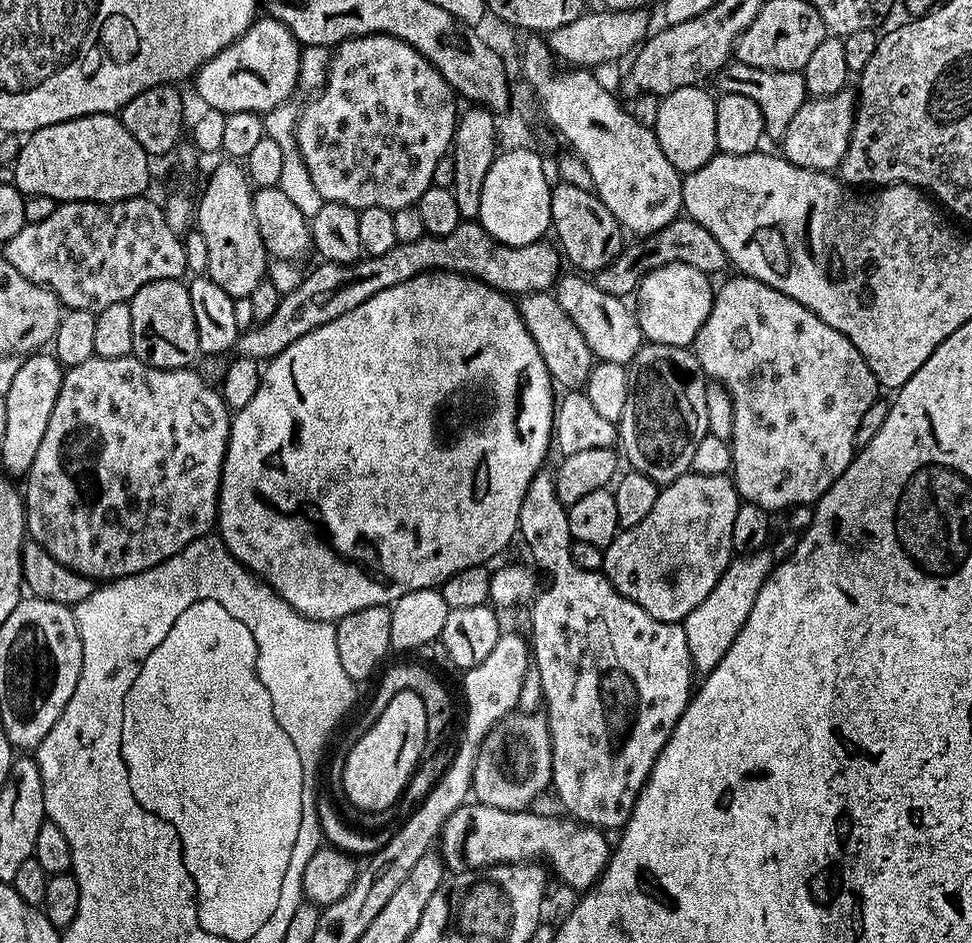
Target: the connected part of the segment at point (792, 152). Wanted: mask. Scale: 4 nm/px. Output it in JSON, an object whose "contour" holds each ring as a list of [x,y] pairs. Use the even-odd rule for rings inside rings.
{"contour":[[[845,90],[833,96],[822,96],[819,98],[809,98],[794,114],[790,126],[786,126],[786,134],[782,141],[782,155],[785,160],[796,164],[799,168],[814,168],[817,172],[831,173],[839,169],[840,162],[844,157],[844,148],[848,145],[848,133],[852,131],[852,119],[856,117],[857,97]]]}

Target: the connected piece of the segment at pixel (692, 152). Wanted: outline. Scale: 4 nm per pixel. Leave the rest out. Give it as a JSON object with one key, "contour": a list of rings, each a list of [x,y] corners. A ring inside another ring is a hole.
{"contour":[[[686,86],[682,90],[674,90],[659,101],[654,127],[658,146],[662,146],[662,154],[670,158],[672,165],[681,174],[706,166],[706,162],[710,162],[718,152],[714,134],[717,97],[711,96],[706,89],[704,86]]]}

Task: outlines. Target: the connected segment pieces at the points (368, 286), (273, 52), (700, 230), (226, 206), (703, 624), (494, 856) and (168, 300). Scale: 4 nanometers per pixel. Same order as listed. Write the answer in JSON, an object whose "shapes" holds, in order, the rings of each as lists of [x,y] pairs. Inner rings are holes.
{"shapes":[[[[465,219],[450,234],[426,234],[418,238],[418,242],[396,243],[381,256],[364,256],[354,264],[317,263],[317,268],[309,276],[307,273],[293,292],[281,295],[274,318],[252,326],[256,328],[243,329],[235,351],[254,361],[267,362],[282,354],[286,346],[298,342],[298,338],[310,334],[310,330],[318,330],[318,326],[342,318],[342,314],[354,310],[354,306],[362,306],[366,298],[374,298],[374,294],[390,286],[405,284],[423,272],[457,272],[459,276],[471,276],[505,294],[547,292],[561,275],[562,256],[551,243],[544,243],[543,239],[538,239],[522,246],[503,244],[475,219]]],[[[271,15],[263,16],[257,17],[243,35],[206,61],[196,73],[194,83],[205,107],[216,109],[224,115],[242,112],[265,114],[295,95],[297,79],[300,77],[302,46],[284,23]]],[[[677,218],[662,226],[662,230],[654,234],[641,236],[625,243],[614,258],[614,262],[610,262],[610,266],[594,273],[594,282],[598,290],[602,290],[602,294],[628,298],[639,288],[642,278],[646,278],[650,270],[658,270],[658,266],[666,266],[674,262],[694,266],[694,270],[702,270],[709,274],[715,274],[729,267],[727,254],[722,250],[722,246],[718,246],[718,238],[714,238],[714,234],[706,230],[706,226],[687,218]]],[[[223,159],[211,172],[202,196],[198,198],[194,212],[196,230],[206,238],[206,250],[209,251],[207,275],[217,282],[235,300],[244,300],[252,295],[257,286],[266,278],[268,255],[262,242],[261,231],[258,230],[257,219],[254,218],[254,190],[247,176],[247,171],[237,161]]],[[[768,550],[737,555],[718,578],[714,590],[710,590],[710,594],[706,594],[706,598],[702,598],[694,610],[690,610],[682,623],[686,630],[686,646],[690,648],[692,666],[697,673],[712,672],[718,662],[722,662],[722,654],[730,650],[730,642],[738,638],[738,630],[742,630],[746,618],[750,618],[750,610],[754,610],[754,598],[758,598],[758,590],[762,590],[773,567],[774,559]]],[[[465,802],[458,810],[454,810],[454,814],[450,814],[443,830],[440,831],[438,852],[453,873],[489,868],[491,864],[523,864],[540,861],[547,865],[555,879],[557,876],[566,887],[577,888],[577,893],[583,894],[600,879],[607,868],[610,840],[608,844],[607,838],[604,837],[607,835],[599,828],[585,826],[571,818],[563,819],[559,820],[556,816],[539,816],[536,810],[511,812],[498,810],[489,804]]],[[[159,280],[142,286],[142,290],[131,298],[130,322],[134,326],[132,355],[152,368],[192,368],[196,356],[201,355],[187,283]]]]}

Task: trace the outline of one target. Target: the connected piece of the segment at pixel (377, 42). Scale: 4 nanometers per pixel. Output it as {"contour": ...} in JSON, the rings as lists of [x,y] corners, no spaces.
{"contour":[[[355,36],[349,40],[344,40],[341,44],[335,45],[331,49],[328,61],[328,78],[324,81],[324,87],[311,97],[312,100],[307,105],[301,107],[300,117],[296,123],[296,145],[302,154],[302,162],[310,174],[310,182],[314,182],[314,190],[326,202],[338,202],[357,210],[369,208],[370,206],[382,206],[383,208],[410,208],[426,194],[426,190],[431,188],[432,175],[438,166],[438,162],[449,155],[452,146],[452,136],[456,133],[456,122],[458,119],[458,97],[452,88],[438,74],[438,70],[414,46],[410,46],[404,40],[399,40],[393,36]]]}

